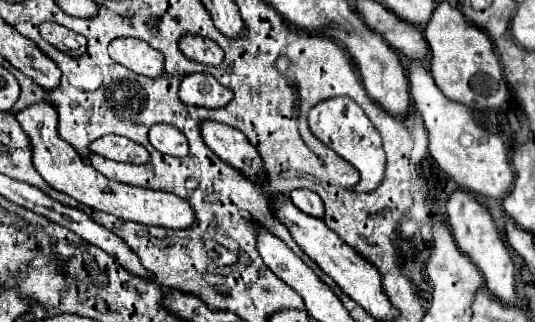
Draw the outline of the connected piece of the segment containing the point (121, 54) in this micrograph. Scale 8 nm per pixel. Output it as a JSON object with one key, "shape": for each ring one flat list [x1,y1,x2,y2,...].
{"shape":[[135,37,113,39,109,45,109,55,117,63,139,75,147,75,147,77,163,75,163,53,153,49,143,39,135,39]]}

